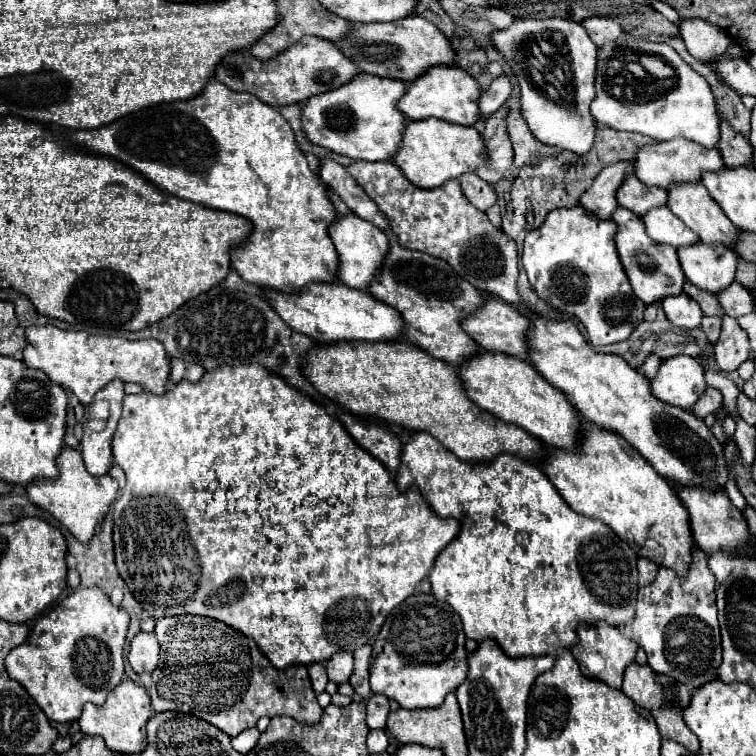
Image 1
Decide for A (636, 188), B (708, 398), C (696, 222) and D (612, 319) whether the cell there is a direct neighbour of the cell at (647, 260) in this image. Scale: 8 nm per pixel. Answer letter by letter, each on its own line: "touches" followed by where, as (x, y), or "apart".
A: touches (629, 210)
B: apart
C: apart
D: touches (622, 265)

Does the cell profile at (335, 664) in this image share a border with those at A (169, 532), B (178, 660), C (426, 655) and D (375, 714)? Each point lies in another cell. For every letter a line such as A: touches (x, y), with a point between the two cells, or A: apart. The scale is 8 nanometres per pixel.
A: touches (336, 652)
B: apart
C: apart
D: apart

